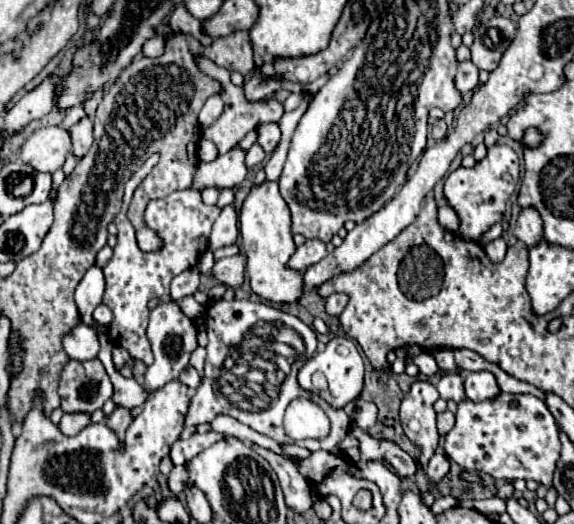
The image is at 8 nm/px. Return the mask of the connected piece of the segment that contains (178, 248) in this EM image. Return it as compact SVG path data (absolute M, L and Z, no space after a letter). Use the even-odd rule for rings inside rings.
M152 154L143 163L141 169L127 181L125 197L123 197L123 209L115 217L117 245L113 249L111 261L103 267L105 281L107 281L103 303L113 311L113 321L111 321L109 331L107 331L109 339L117 347L125 347L131 357L141 359L145 365L153 363L151 345L149 345L147 335L145 335L147 317L149 317L147 303L153 297L167 297L171 279L175 275L183 273L185 269L191 269L191 267L197 265L201 251L203 253L207 251L207 243L209 243L209 233L211 233L213 221L221 213L217 207L207 207L201 201L199 191L193 191L193 189L181 189L181 191L175 191L175 193L171 193L167 197L161 197L157 201L149 201L147 207L145 207L145 213L143 213L143 221L145 221L145 225L151 231L155 231L161 237L163 247L159 251L141 251L139 245L137 245L135 227L129 223L125 211L127 211L127 203L131 201L133 191L139 187L139 183L147 177L158 161L159 155ZM195 223L203 223L203 239L201 239L201 229Z

